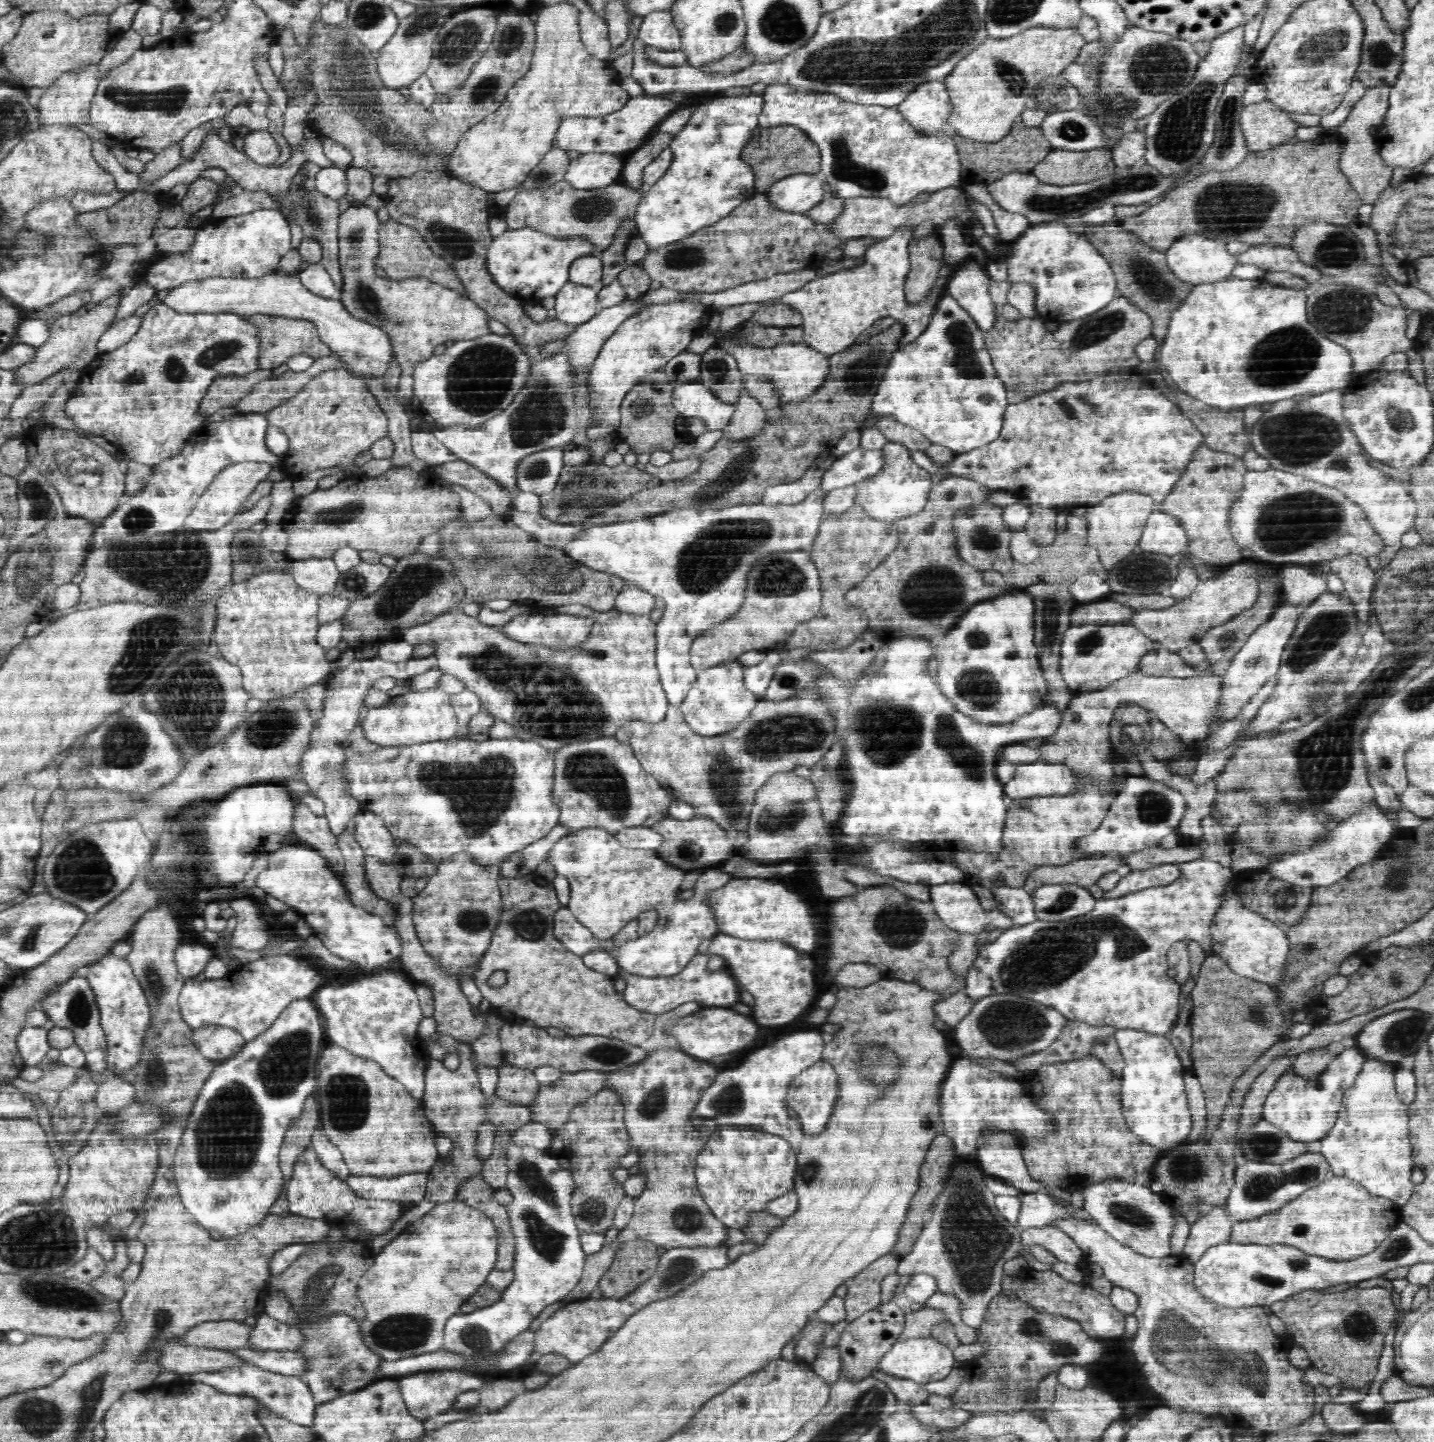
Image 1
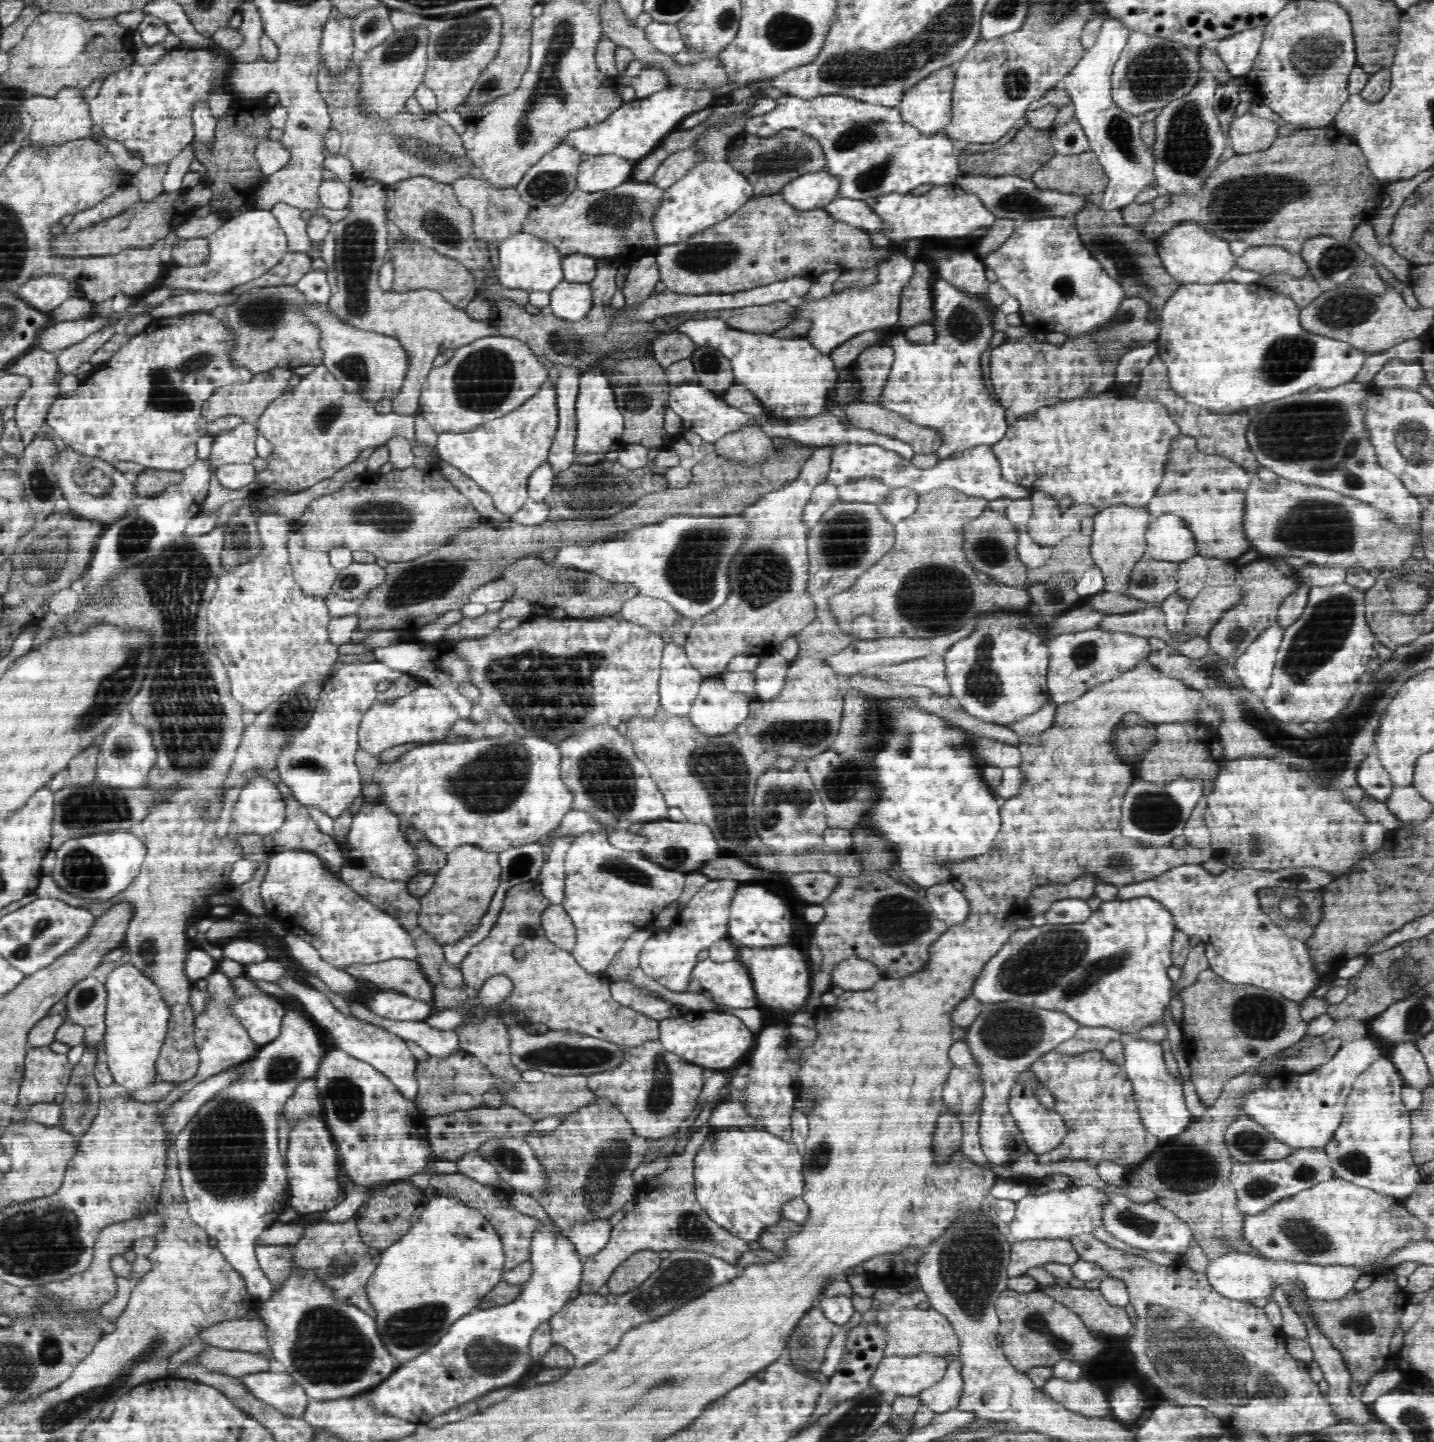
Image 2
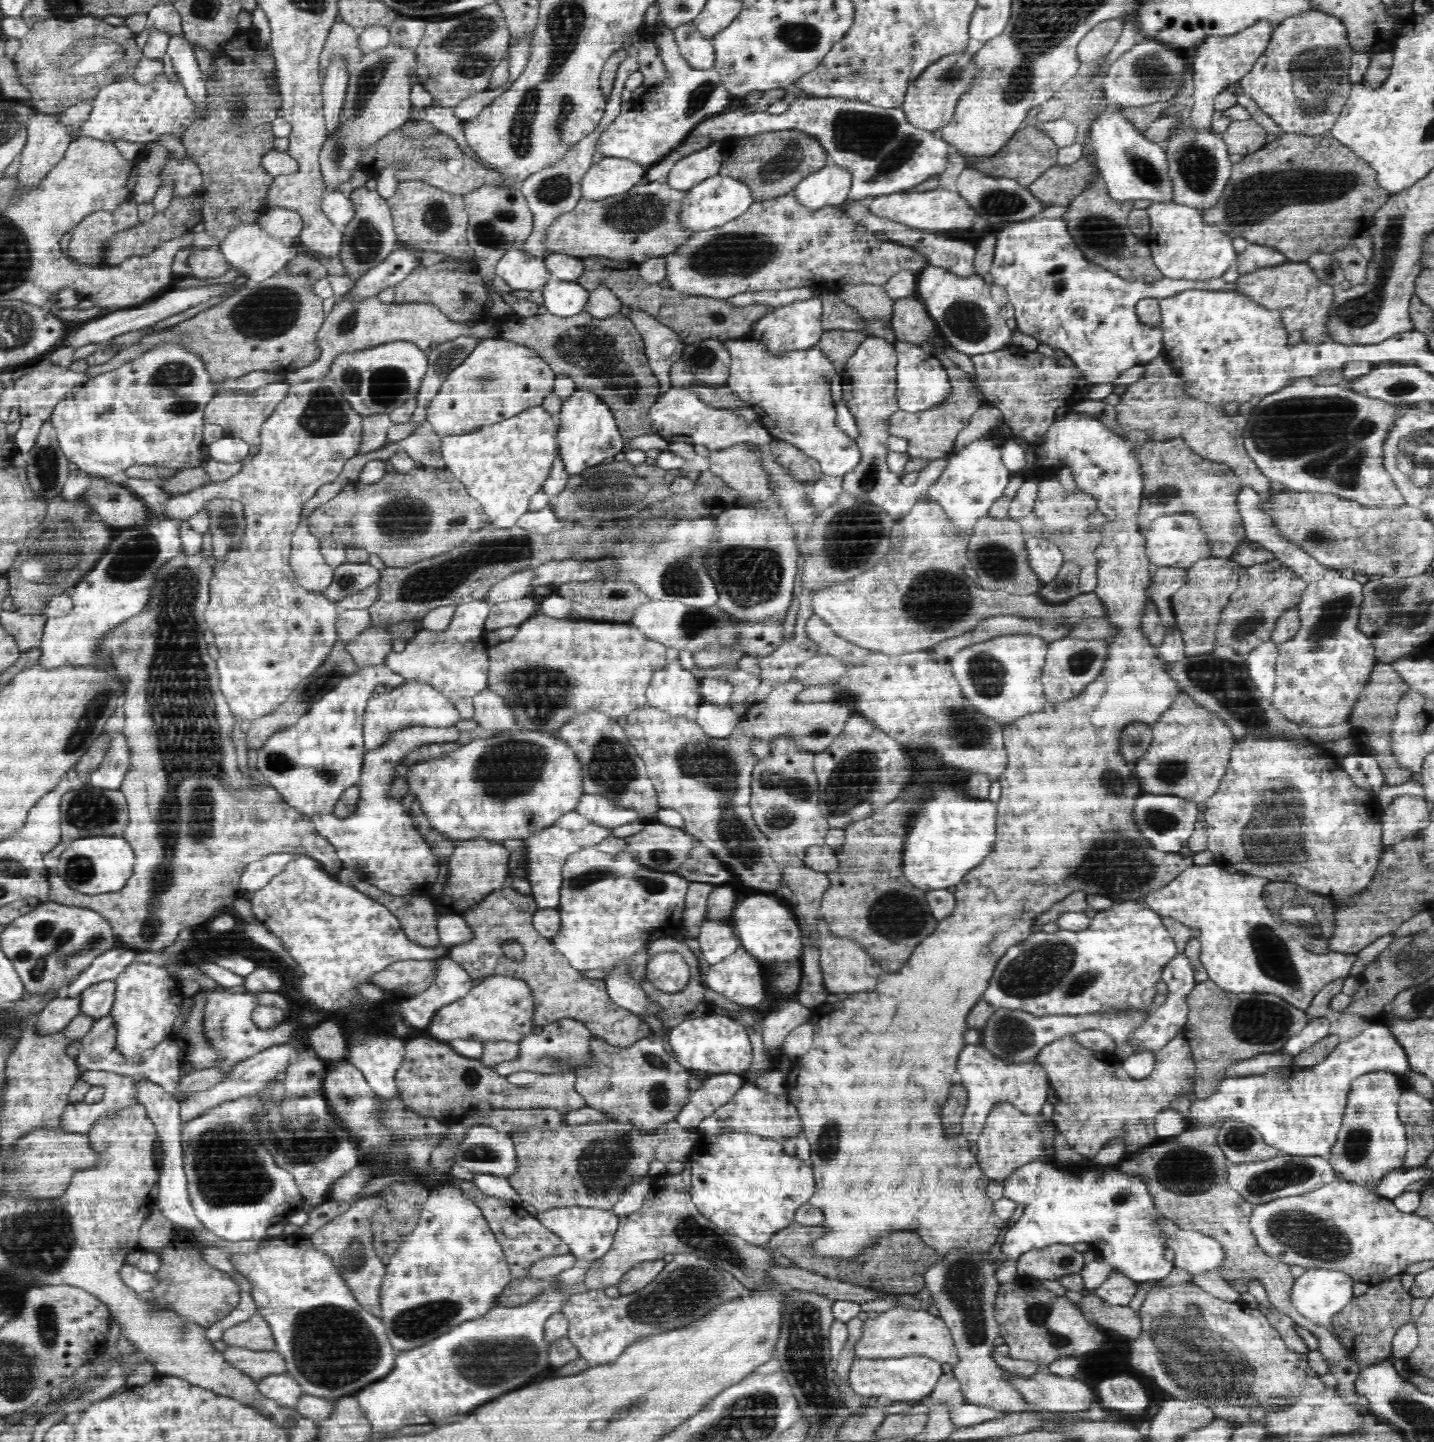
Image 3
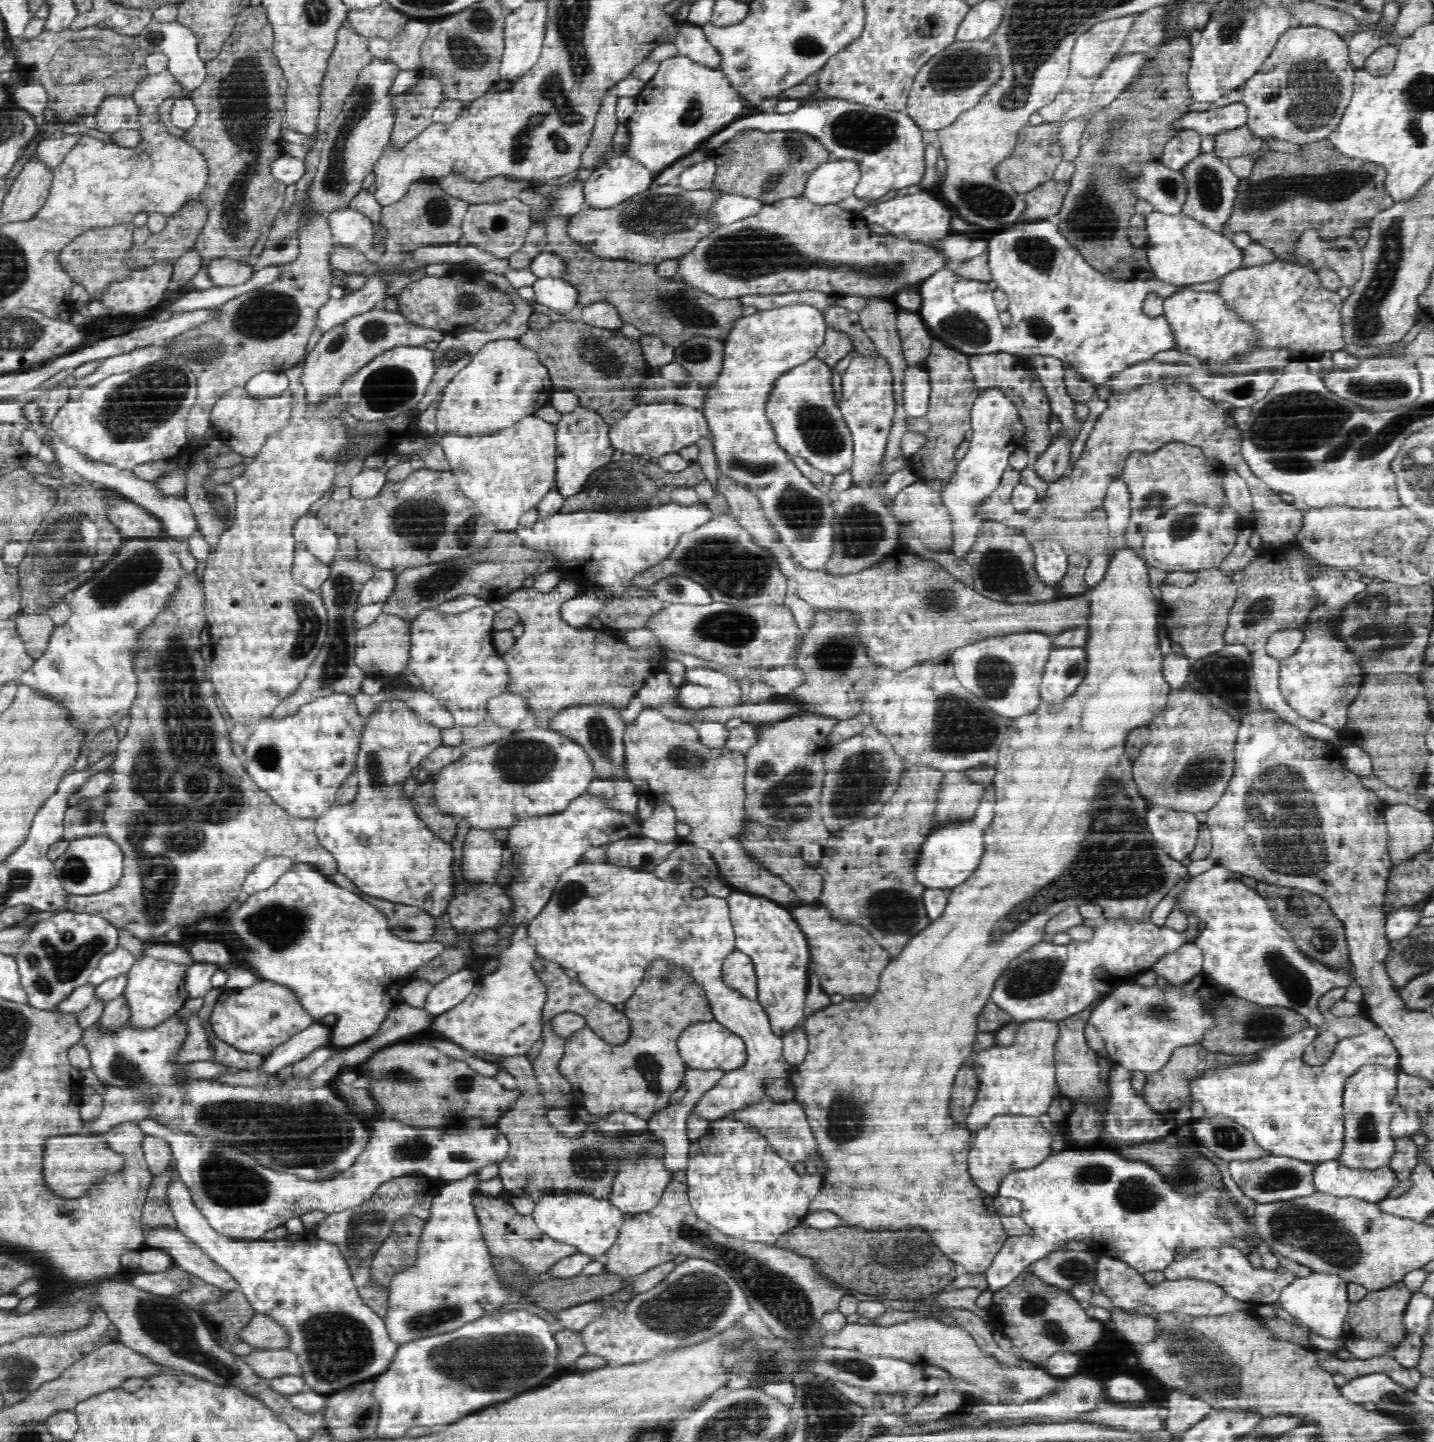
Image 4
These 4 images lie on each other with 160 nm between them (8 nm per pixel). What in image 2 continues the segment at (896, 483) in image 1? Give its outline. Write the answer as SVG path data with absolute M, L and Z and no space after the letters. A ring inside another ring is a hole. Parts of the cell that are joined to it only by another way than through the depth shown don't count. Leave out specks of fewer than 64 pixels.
M894 486L887 490L878 504L879 512L888 522L896 524L914 515L918 508L919 495L908 486Z

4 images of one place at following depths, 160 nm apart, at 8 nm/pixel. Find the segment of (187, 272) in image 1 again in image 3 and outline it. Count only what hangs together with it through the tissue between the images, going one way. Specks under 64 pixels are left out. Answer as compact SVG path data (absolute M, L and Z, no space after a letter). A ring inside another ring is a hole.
M242 221L226 235L219 246L219 250L223 254L223 258L226 259L227 266L234 266L248 276L247 286L268 280L280 272L295 253L292 243L284 243L270 237L267 232L260 228L257 221Z

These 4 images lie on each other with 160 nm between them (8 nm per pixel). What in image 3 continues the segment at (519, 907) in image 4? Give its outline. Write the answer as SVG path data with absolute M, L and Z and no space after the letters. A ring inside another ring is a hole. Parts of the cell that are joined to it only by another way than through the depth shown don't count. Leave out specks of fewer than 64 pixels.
M574 810L562 815L553 826L522 840L524 842L525 861L529 867L526 869L525 878L530 882L531 896L536 900L537 907L539 909L556 908L559 905L563 883L563 866L570 854L574 854L574 852L578 852L579 849L586 848L588 845L596 846L611 835L611 831L590 822Z

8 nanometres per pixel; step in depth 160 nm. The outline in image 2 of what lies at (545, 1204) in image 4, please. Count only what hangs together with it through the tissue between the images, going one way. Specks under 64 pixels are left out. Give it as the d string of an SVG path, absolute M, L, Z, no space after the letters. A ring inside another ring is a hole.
M606 1219L568 1227L566 1232L569 1232L569 1239L574 1248L578 1249L578 1254L587 1257L598 1254L608 1244L612 1227Z

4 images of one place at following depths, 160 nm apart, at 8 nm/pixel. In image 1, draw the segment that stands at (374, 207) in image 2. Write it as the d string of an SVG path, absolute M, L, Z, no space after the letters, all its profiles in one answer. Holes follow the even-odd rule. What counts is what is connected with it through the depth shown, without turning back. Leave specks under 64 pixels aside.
M356 205L349 207L339 216L338 230L340 234L339 253L342 271L344 273L344 286L341 288L339 301L345 306L354 318L366 321L382 329L392 343L392 350L396 362L400 365L401 375L396 388L396 398L406 409L411 406L411 398L414 396L412 377L415 364L434 354L434 348L445 344L448 340L472 340L474 337L490 334L488 327L488 313L484 311L474 300L461 293L444 288L427 278L402 278L402 280L390 280L376 276L375 257L379 253L378 215L376 210L365 206Z

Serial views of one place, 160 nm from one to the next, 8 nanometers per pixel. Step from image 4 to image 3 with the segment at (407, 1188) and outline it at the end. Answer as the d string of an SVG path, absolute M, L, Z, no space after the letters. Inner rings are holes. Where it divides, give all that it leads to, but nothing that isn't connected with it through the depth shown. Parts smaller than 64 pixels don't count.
M378 1194L354 1202L346 1212L334 1217L311 1234L310 1242L318 1251L322 1251L322 1254L330 1255L340 1278L350 1287L350 1292L356 1301L368 1312L381 1318L382 1309L379 1306L378 1292L382 1278L386 1274L386 1266L377 1257L374 1241L371 1238L371 1228L368 1225L371 1214L379 1204L382 1204L382 1201L378 1199Z

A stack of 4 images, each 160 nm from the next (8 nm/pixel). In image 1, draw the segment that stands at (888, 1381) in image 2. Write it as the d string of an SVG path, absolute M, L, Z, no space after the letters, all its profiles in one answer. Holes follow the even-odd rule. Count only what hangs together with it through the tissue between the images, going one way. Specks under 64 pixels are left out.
M910 1337L895 1341L890 1350L879 1360L879 1370L898 1378L909 1378L918 1384L946 1378L956 1361L952 1351L941 1341L930 1337Z

